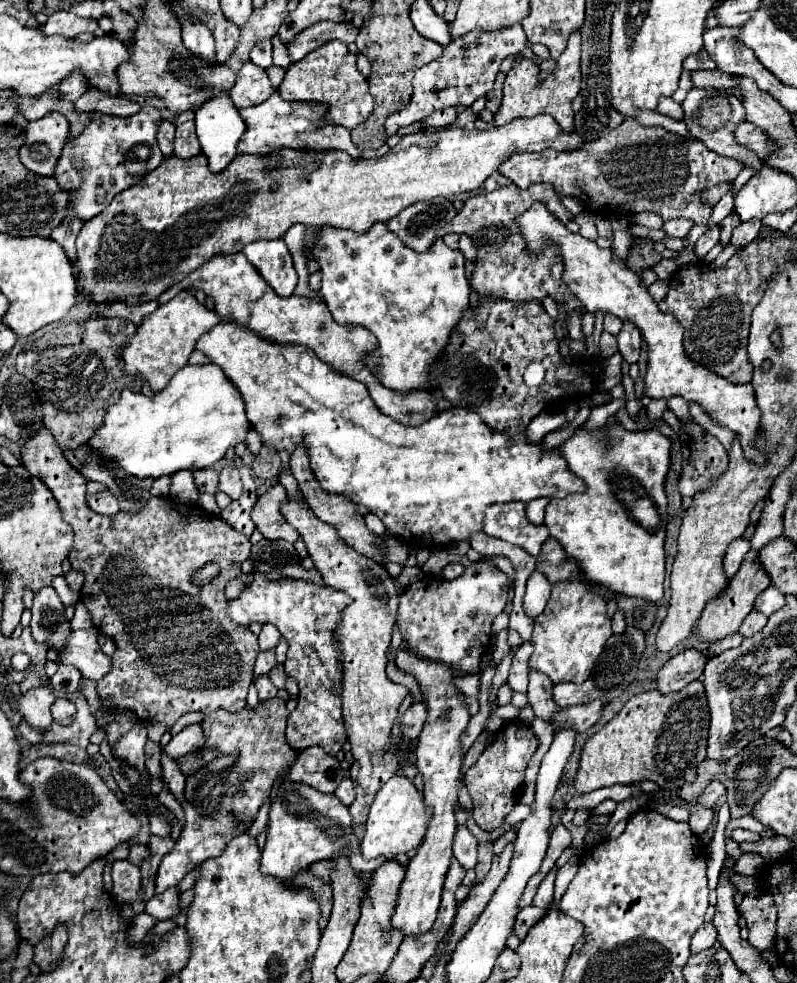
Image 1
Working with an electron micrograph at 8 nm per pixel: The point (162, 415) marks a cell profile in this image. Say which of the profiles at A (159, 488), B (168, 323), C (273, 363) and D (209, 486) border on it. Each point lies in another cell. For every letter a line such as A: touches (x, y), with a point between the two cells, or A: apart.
A: touches (160, 475)
B: touches (170, 379)
C: touches (238, 390)
D: touches (204, 468)

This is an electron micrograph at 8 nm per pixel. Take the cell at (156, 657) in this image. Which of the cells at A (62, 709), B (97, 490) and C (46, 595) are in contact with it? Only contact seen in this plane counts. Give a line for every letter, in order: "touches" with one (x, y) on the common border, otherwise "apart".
A: apart
B: touches (91, 508)
C: touches (64, 639)

